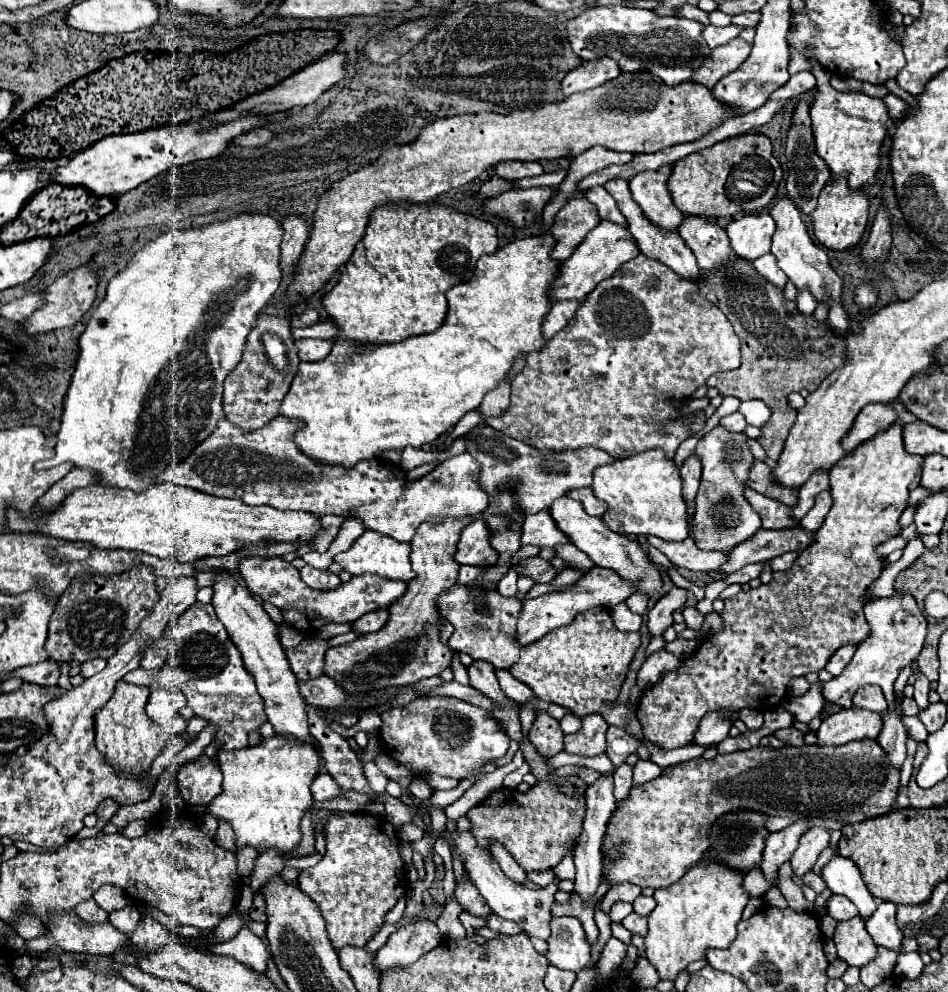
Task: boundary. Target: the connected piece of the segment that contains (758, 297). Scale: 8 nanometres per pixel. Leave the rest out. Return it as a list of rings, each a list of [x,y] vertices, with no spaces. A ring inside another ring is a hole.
[[[739,258],[733,266],[723,266],[715,270],[701,270],[701,280],[699,280],[699,290],[701,296],[709,298],[719,310],[725,312],[727,320],[731,322],[735,334],[741,340],[741,366],[737,370],[725,372],[725,374],[715,374],[711,376],[705,384],[709,388],[717,388],[721,396],[735,396],[741,402],[743,400],[761,400],[771,408],[771,418],[761,426],[761,436],[759,442],[765,448],[767,456],[777,460],[783,446],[785,438],[797,418],[797,410],[789,406],[787,396],[791,392],[799,390],[817,390],[817,386],[837,368],[845,364],[845,336],[849,332],[837,334],[829,322],[817,322],[813,316],[803,316],[797,310],[795,302],[789,302],[783,294],[783,290],[775,284],[771,284],[763,274],[759,274],[749,260]]]

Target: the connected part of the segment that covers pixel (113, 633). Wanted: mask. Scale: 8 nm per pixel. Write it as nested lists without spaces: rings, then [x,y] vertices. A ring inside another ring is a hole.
[[[139,566],[137,570],[129,570],[129,574],[121,574],[121,578],[79,578],[73,582],[73,586],[69,586],[69,590],[65,590],[65,594],[57,600],[49,622],[49,658],[55,662],[111,658],[131,638],[141,618],[145,618],[145,614],[149,614],[149,610],[155,606],[159,598],[155,580],[157,576],[153,570]],[[69,622],[73,622],[73,634]]]

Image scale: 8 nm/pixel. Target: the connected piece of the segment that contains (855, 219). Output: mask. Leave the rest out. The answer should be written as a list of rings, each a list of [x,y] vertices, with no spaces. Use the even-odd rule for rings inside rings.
[[[845,176],[837,178],[837,180],[829,180],[819,194],[817,210],[811,214],[813,232],[825,248],[847,250],[847,248],[853,248],[861,240],[861,236],[865,232],[865,226],[867,226],[867,214],[869,214],[867,194],[863,194],[861,190],[851,190],[847,186]]]

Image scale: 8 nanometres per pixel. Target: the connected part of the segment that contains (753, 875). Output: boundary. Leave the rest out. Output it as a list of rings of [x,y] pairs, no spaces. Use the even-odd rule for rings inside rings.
[[[759,868],[745,874],[745,890],[751,896],[759,896],[761,898],[761,894],[765,894],[773,886],[779,886],[779,874],[775,874],[775,880],[771,880],[771,882],[763,876],[763,872]]]

